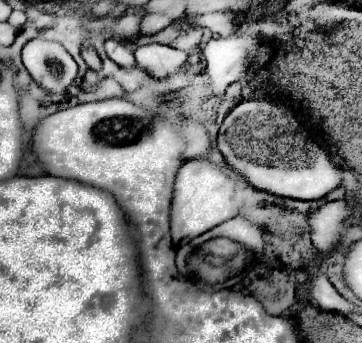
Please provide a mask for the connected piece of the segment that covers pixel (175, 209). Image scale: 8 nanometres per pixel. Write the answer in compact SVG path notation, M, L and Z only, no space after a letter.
M188 160L176 174L172 208L170 208L170 234L174 246L182 240L192 240L214 226L234 218L238 214L238 202L234 200L234 180L228 178L218 166L210 166L204 160Z

